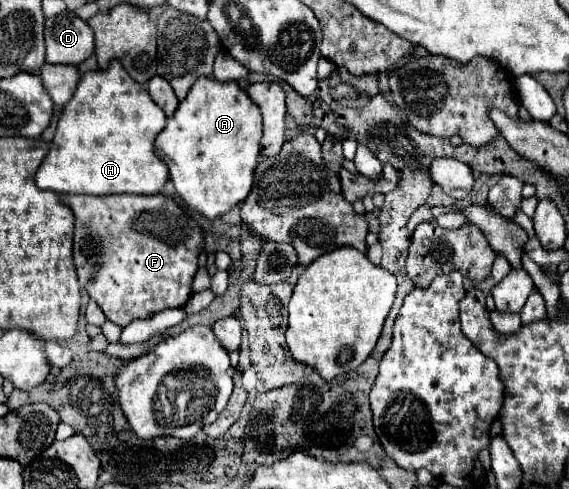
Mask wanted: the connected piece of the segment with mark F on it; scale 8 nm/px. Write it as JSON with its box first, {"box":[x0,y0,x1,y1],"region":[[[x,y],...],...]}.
{"box":[66,193,204,327],"region":[[[158,193],[156,197],[66,197],[66,205],[76,217],[78,281],[110,321],[126,327],[132,319],[186,303],[204,239],[198,223],[176,201]]]}

